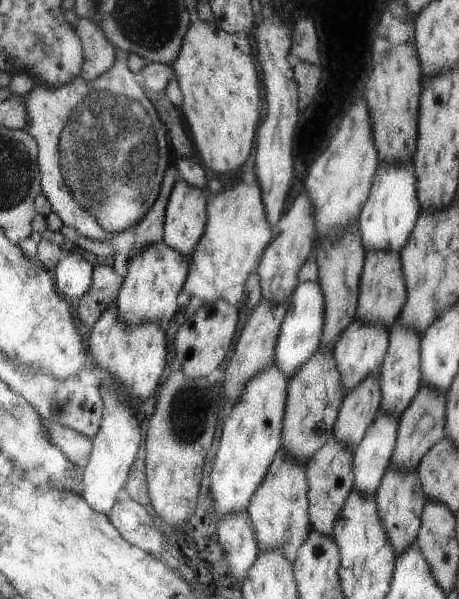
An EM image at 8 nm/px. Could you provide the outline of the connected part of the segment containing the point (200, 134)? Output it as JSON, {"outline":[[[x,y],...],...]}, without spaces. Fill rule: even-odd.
{"outline":[[[193,19],[190,26],[182,55],[173,64],[185,96],[182,113],[203,165],[217,175],[227,175],[237,171],[253,151],[261,113],[259,75],[251,47],[241,35],[225,33],[214,22]]]}

